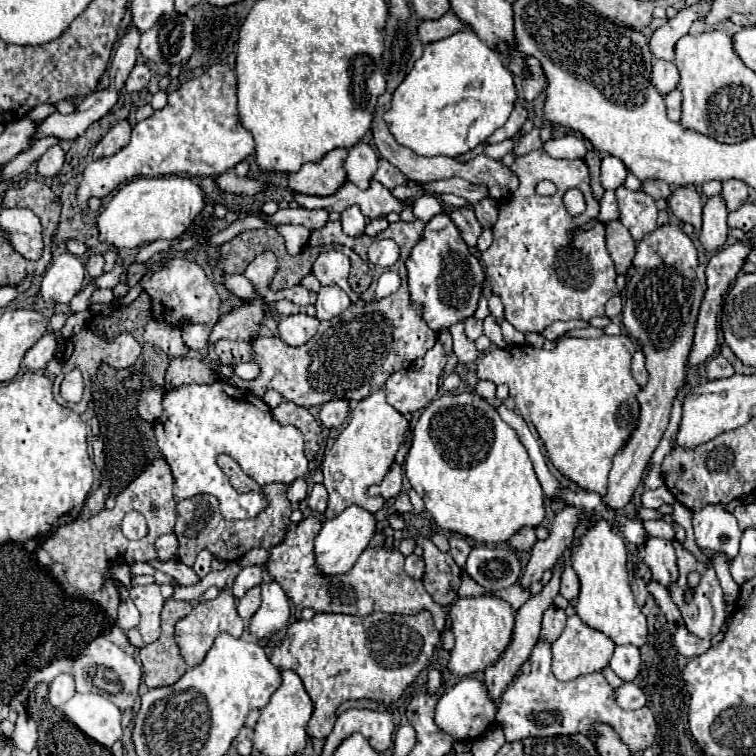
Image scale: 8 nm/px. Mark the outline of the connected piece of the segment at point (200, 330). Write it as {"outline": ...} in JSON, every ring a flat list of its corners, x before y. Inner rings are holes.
{"outline":[[184,324,182,326,182,338,184,344,192,350,196,350,202,358,208,358,208,336,210,336,212,328,206,324]]}

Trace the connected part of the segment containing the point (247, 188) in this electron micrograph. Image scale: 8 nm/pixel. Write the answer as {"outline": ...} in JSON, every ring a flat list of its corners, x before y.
{"outline":[[228,170,226,174,220,174,216,178,218,186,228,192,228,194,246,194,246,196,254,196,256,192,260,192,266,184,258,182,258,180,250,180,250,178,238,178,232,170]]}

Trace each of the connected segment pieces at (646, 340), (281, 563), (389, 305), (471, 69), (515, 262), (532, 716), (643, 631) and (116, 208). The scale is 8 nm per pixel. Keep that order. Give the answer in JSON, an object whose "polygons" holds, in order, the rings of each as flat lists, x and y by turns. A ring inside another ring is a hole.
{"polygons":[[[676,224,660,226,650,236,646,236,646,240,638,242,632,264,636,272,628,278,628,284,624,288,626,302,622,308,622,322,646,356,646,370,650,378,638,394,638,428,632,432,628,444,614,456,614,466,610,470,608,494,604,500,614,510,620,510,630,502,636,486,642,482,642,474,650,464,648,460,652,458,652,452,660,444,662,434,668,426,672,400,686,378,696,316,704,296,704,290,696,280,696,248]],[[314,516,302,518,298,524,288,526,286,538,270,548,270,556,264,566,268,576,284,588,286,596,294,602,296,608,312,608,314,612,340,612,354,616,366,616,376,610,390,614,418,614,420,610,428,610,434,618,436,630,444,632,446,610,432,600,422,580,410,578,404,572,404,556,398,552,398,548,366,548,350,572,326,576,322,572,316,572,314,538,320,530,322,520]],[[400,220,390,224,376,236,376,238,392,238,400,246,400,260,388,268,398,272,402,278,402,284,394,294,382,300,374,300,376,280,380,278,382,272,386,272,386,268,368,264,372,270,372,284,364,294,360,294,360,298,370,302,368,306,358,308,352,304,342,314,320,322,318,334,300,348,292,348,274,336,272,338,260,336,254,340,254,362,260,366,260,376,254,380,242,380,234,376,232,370,222,366,220,378,240,390,252,392,258,398,264,398,268,390,276,390,284,396,284,400,290,400,302,408,322,406,336,398,364,400,372,392,382,390,390,374,410,368,410,364,416,358,424,358,424,354,436,342,434,332,430,332,430,328,426,328,426,322,418,316,418,308,410,304,406,288,404,260,406,256,410,256,410,248,420,240,422,228,424,222,420,220,414,222]],[[460,30,448,38,426,44,424,54,416,60,410,74,396,88,392,108,386,112,386,122,398,144,418,152,420,156,460,156,484,144,488,136,502,128,514,110,516,88,510,70,502,64,500,54,486,46,474,32]],[[534,150,526,156,516,158,512,164,512,172,520,178,520,188,512,192,510,198,500,200,500,216,492,228,494,242,488,250,482,252,482,262,486,266,486,280,492,288,492,294,498,294,504,304,506,320,518,328,520,332,542,332,556,320,590,320,594,316,604,316,604,304,618,294,616,288,616,270,606,250,606,228,598,222,592,230,578,234,574,240,568,236,574,228,584,226,598,214,598,202,590,190,590,174,588,166,582,160,556,160,550,158,544,150],[540,180,550,180,556,184,554,196,540,196,536,192,536,184],[568,188,580,188,586,196,586,212,580,216,570,216,562,204,562,194]],[[538,640,530,654,530,664,532,664,530,674,518,674,516,680,502,694,496,712,496,722,502,726,506,742,516,742,528,736,548,738,548,736,578,734,578,732,592,738,596,722,610,724,622,736,622,740,626,740,632,752,644,750,654,742,656,722,648,706,632,712,618,708,614,700,614,690,610,688,610,684,604,680,600,672,578,676,570,682,560,682,552,674,550,660,552,660,550,642]],[[582,510,570,550,572,550,572,568,580,578,580,596,576,602,576,612,582,618,582,622,594,630,604,632,608,638,614,640,614,644,634,644,634,646,646,644,648,638,646,616,636,604,628,584,624,538,618,536,604,518,586,514]],[[188,176,134,178,120,186,102,212,96,216,98,240,114,248,138,248,158,238,172,240,180,236,198,212,204,208,204,192]]]}

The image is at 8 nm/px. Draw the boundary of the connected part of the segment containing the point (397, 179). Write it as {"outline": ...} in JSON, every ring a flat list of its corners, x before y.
{"outline":[[380,158,380,166,378,166,378,172,374,174,374,180,378,180,380,184,384,184,386,188,396,188,396,186,408,182,406,174,402,174,396,166,392,166,384,158]]}

